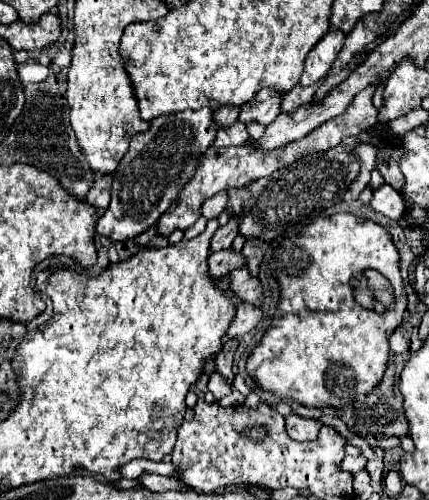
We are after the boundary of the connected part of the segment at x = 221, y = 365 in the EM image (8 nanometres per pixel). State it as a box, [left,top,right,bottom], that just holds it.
[215,339,239,383]

